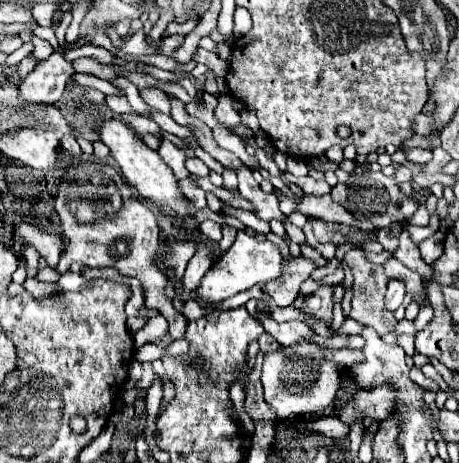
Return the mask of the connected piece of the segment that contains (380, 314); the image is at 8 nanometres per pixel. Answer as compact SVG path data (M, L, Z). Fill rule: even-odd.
M348 250L344 256L352 276L354 276L354 298L350 316L374 328L380 336L388 334L398 320L384 308L382 294L386 292L386 274L380 264L372 264L364 258L360 250Z

